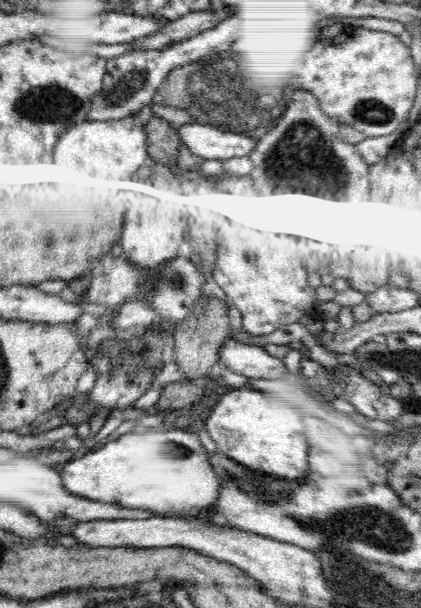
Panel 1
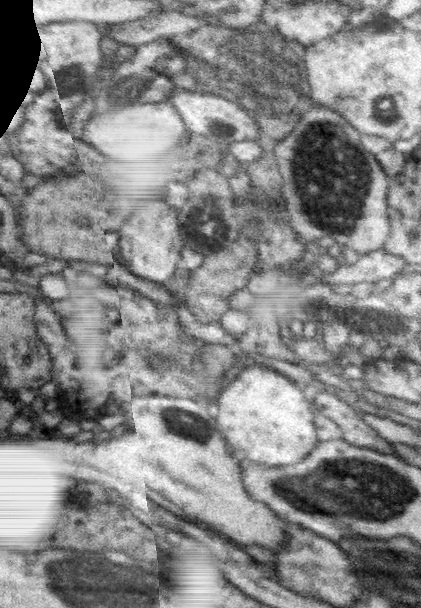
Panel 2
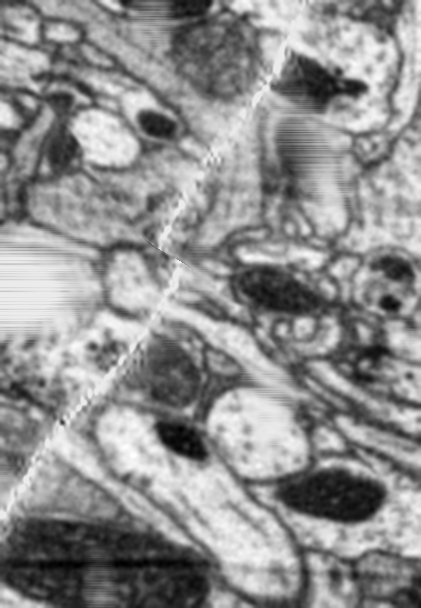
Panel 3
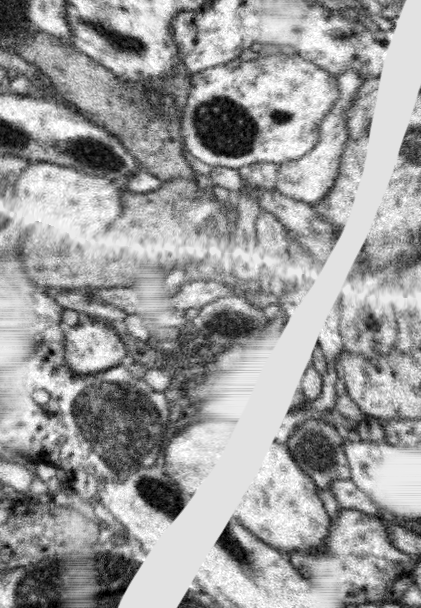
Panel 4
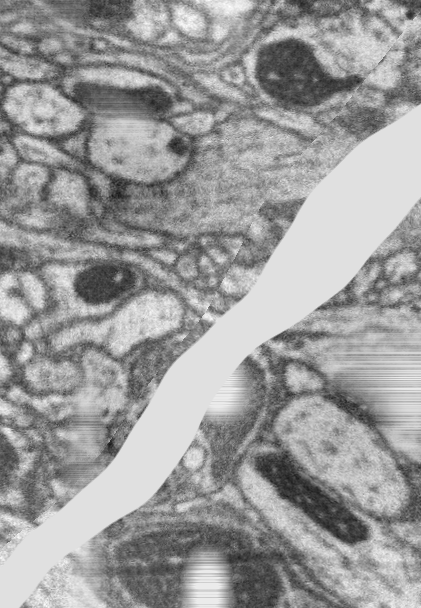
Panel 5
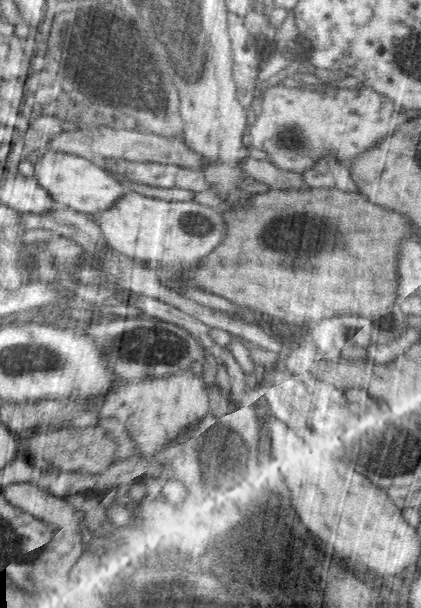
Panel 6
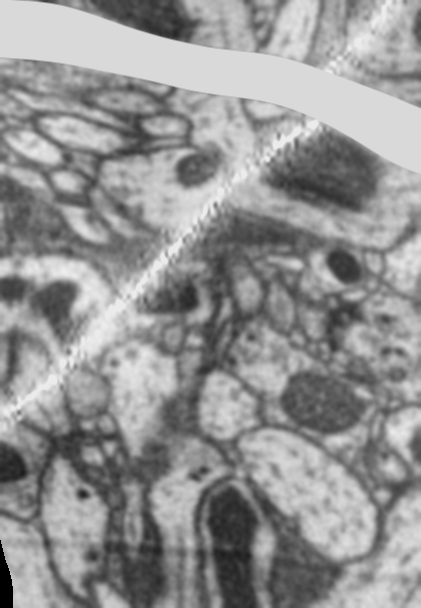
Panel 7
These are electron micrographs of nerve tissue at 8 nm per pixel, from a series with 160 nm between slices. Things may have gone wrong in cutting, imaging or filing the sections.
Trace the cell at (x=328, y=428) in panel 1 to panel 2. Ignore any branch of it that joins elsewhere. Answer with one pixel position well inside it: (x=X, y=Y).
(x=356, y=432)

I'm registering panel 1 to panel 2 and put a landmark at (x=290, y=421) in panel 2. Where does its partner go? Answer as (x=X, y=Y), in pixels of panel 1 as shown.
(x=288, y=450)

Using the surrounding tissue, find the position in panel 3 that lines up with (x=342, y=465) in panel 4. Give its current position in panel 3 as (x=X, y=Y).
(x=332, y=405)

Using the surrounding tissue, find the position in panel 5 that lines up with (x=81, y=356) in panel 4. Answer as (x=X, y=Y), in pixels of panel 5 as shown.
(x=131, y=304)

